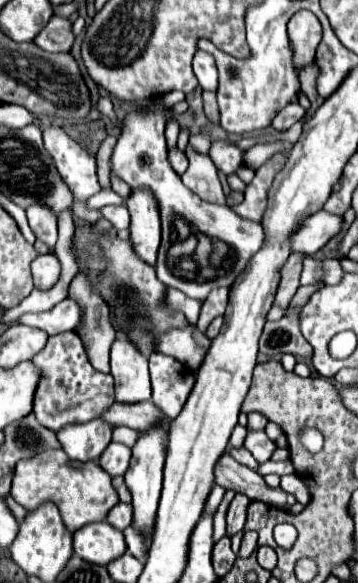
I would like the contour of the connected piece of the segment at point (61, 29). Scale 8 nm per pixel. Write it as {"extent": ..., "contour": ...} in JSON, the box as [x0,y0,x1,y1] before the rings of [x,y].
{"extent":[35,16,73,52],"contour":[[[53,16],[49,24],[35,36],[35,44],[39,44],[45,52],[69,52],[73,46],[71,22],[61,16]]]}

